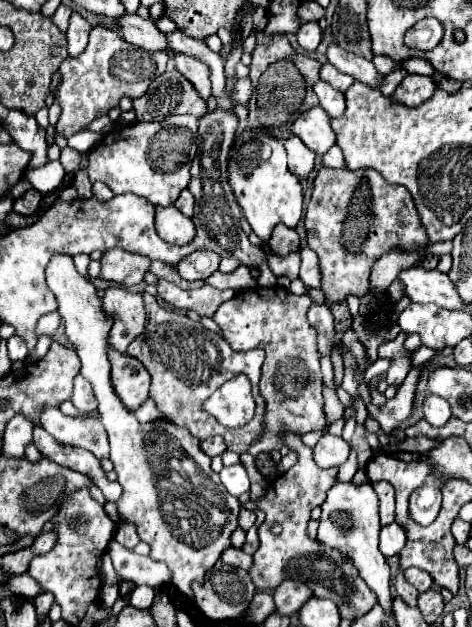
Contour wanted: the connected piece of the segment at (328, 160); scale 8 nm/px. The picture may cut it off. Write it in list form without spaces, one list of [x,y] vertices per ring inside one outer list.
[[[332,146],[324,156],[322,156],[322,162],[324,166],[332,166],[332,168],[344,168],[346,162],[344,162],[344,156],[342,156],[342,150],[338,146]]]

